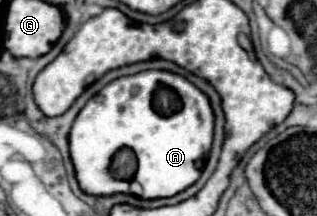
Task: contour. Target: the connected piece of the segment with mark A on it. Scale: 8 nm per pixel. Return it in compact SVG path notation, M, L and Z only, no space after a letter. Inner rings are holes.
M141 71L137 75L119 77L111 81L87 101L87 105L79 111L69 131L69 153L71 153L71 163L75 167L75 177L79 181L81 191L95 197L109 197L117 193L127 193L129 189L125 181L113 179L109 175L109 159L121 147L133 147L137 155L135 181L142 187L142 193L138 197L161 199L161 197L173 197L181 193L183 189L191 187L199 179L205 167L205 155L211 149L211 141L213 141L213 111L211 111L209 99L181 75L175 75L169 71ZM163 93L165 93L165 115L161 113L161 107L159 107Z

